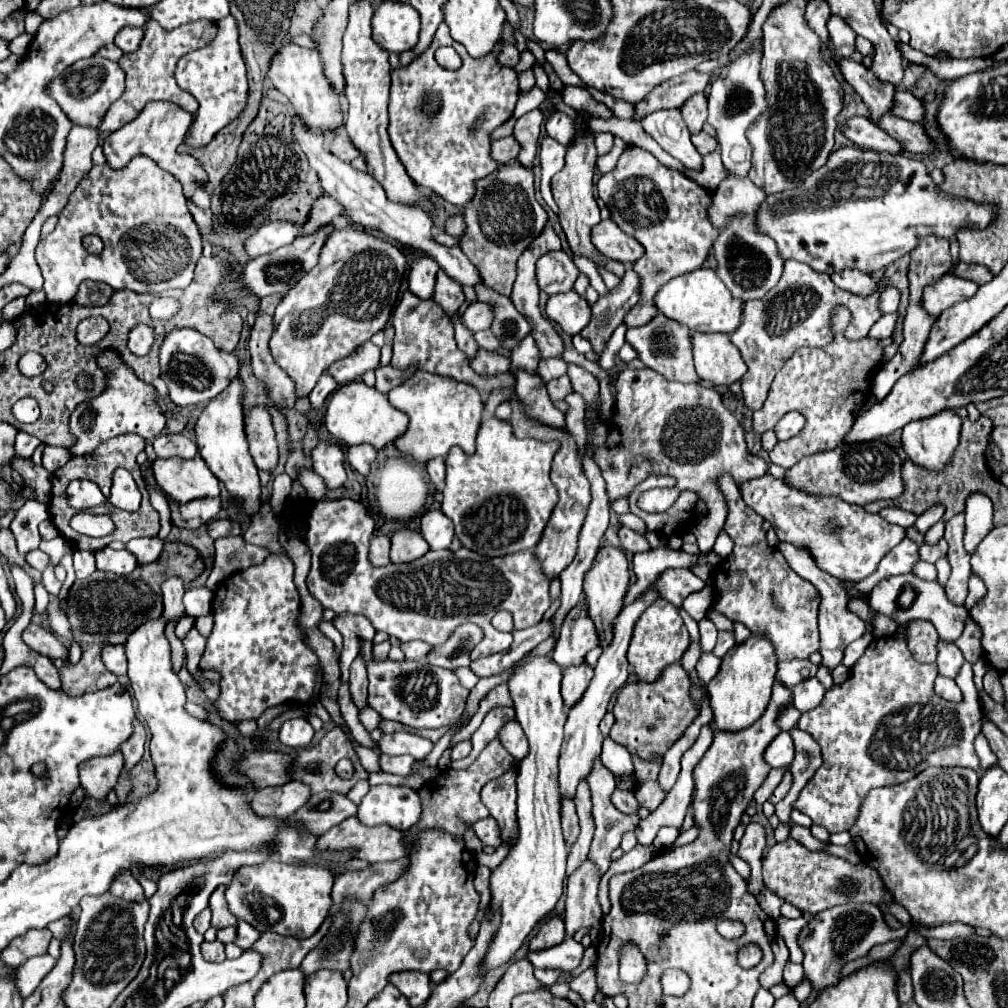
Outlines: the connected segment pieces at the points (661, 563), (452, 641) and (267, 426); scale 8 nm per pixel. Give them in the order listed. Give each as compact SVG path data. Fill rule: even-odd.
M658 547L650 549L646 553L636 553L634 555L634 573L636 573L636 583L630 585L628 593L624 598L624 604L631 604L634 599L648 589L648 585L668 567L692 567L696 565L702 557L708 553L684 553L684 551L674 551L670 547Z
M460 625L444 645L430 651L430 665L438 665L452 671L456 671L458 667L470 667L470 651L480 641L480 635L482 631L478 629L478 625Z
M264 405L246 407L244 427L250 445L250 455L258 471L274 471L274 467L278 465L278 447L268 409Z

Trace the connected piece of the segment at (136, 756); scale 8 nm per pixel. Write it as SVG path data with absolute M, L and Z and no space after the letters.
M136 718L134 720L134 733L130 739L120 747L124 758L124 768L126 770L132 769L141 761L144 754L145 741L146 731L142 723Z

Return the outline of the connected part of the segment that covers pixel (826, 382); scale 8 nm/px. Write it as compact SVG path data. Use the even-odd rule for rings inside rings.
M840 337L820 349L798 349L776 373L762 409L754 411L752 415L752 431L756 435L772 429L776 421L788 411L800 411L806 417L807 426L798 435L778 442L769 452L771 463L789 469L810 453L842 445L854 423L852 409L870 397L872 373L876 367L880 367L880 357L882 347L876 339L868 337L860 341L848 341L846 337Z

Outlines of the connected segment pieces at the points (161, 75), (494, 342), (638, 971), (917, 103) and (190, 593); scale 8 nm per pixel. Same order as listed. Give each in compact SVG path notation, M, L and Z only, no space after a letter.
M148 21L144 29L146 29L146 33L144 33L144 39L140 43L140 49L134 51L134 53L122 55L120 61L118 61L118 65L126 73L126 91L118 101L112 103L112 107L104 115L102 127L98 129L100 133L112 133L112 131L120 129L128 121L132 121L144 109L144 105L152 99L172 101L176 105L182 105L190 113L198 111L198 101L194 101L194 97L190 97L190 93L186 93L184 89L178 89L178 85L174 81L174 69L176 69L176 63L178 63L180 57L184 57L186 53L192 53L196 49L206 47L214 39L214 35L218 31L216 23L194 21L194 23L180 25L178 29L166 31L156 21Z
M490 329L476 333L476 335L474 335L474 339L478 341L478 347L482 347L482 349L490 349L490 351L492 351L492 349L498 349L498 347L500 347L498 339L490 333Z
M626 943L620 951L619 977L628 984L640 983L643 974L646 974L646 957L634 943Z
M898 91L894 113L902 119L908 119L914 123L924 123L926 111L924 111L924 103L918 97L914 97L910 91Z
M200 587L200 589L188 589L184 595L184 607L186 613L190 617L202 617L208 615L212 609L212 591L208 587Z

